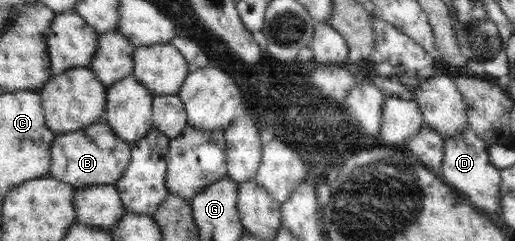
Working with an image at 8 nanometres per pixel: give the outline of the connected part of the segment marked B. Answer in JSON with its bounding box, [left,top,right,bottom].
[50,121,131,188]

